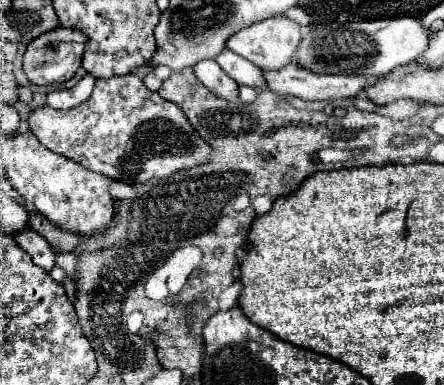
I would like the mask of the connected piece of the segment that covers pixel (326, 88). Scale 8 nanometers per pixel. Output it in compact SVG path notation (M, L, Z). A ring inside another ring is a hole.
M297 60L289 62L281 70L263 70L263 76L269 90L303 100L351 98L369 86L365 76L315 74L301 66Z

